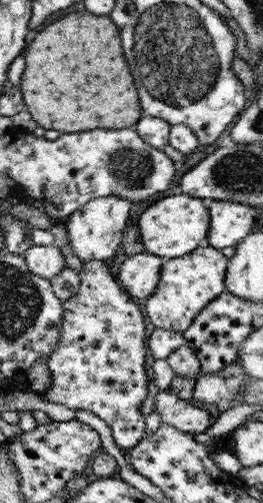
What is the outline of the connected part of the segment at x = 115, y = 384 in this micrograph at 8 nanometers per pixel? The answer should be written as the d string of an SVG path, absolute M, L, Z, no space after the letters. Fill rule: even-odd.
M86 261L83 264L82 270L79 272L79 277L80 286L78 292L72 298L63 301L63 310L65 313L63 314L63 331L60 334L62 337L60 337L58 348L47 358L47 365L52 373L52 381L47 391L41 395L45 400L56 402L56 404L64 404L64 406L68 406L72 410L85 410L86 412L91 412L96 416L102 417L102 420L111 428L111 433L116 444L128 451L129 449L134 449L143 440L143 437L146 436L146 424L144 424L144 416L140 412L142 402L146 400L146 396L149 396L148 376L146 376L146 354L148 354L148 348L146 348L146 324L144 324L144 316L142 316L142 310L132 302L132 298L114 280L114 276L110 274L110 270L108 270L108 266L104 264L104 261Z

